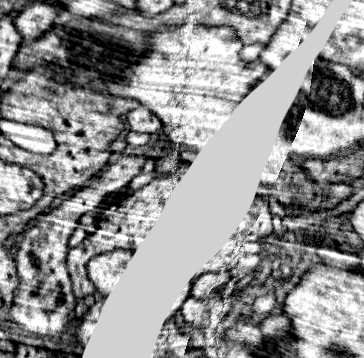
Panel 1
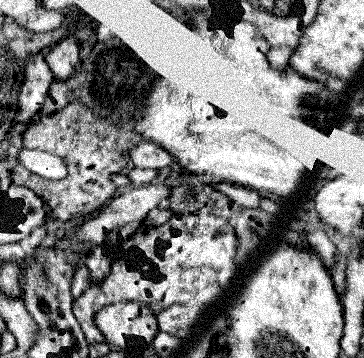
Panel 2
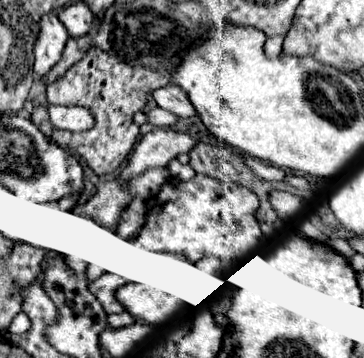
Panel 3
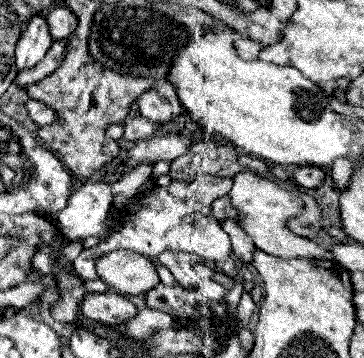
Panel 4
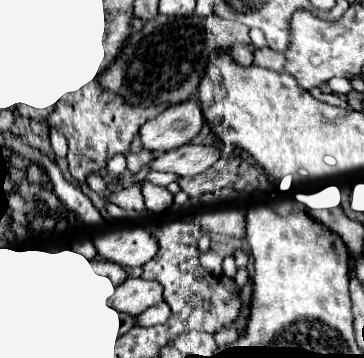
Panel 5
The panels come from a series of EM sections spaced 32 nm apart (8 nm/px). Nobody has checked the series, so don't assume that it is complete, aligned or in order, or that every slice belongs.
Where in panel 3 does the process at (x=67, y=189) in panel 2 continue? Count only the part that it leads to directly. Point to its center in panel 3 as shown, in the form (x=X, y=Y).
(x=114, y=91)

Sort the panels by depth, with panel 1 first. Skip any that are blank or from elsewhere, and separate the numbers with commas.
1, 2, 3, 4, 5

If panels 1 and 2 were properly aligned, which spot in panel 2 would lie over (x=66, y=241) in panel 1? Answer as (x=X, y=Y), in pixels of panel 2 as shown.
(x=72, y=282)

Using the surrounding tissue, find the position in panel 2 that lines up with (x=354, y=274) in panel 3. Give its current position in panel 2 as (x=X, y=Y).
(x=332, y=281)

